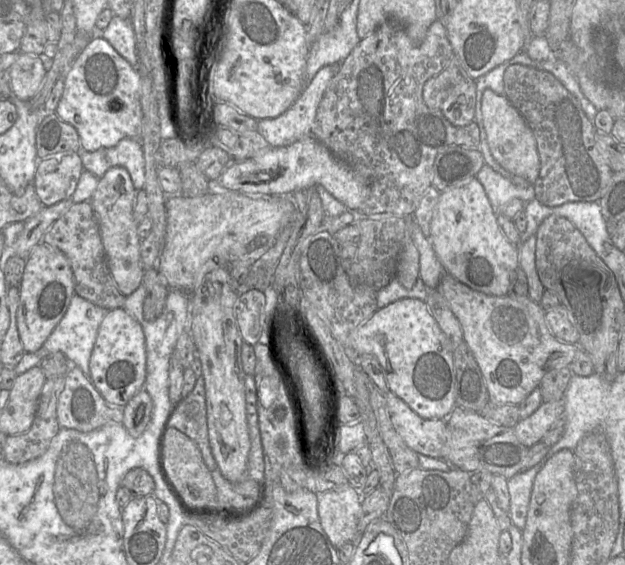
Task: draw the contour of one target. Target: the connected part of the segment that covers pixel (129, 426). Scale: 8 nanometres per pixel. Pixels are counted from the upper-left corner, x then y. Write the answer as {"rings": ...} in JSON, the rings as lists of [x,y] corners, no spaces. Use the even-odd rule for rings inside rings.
{"rings":[[[141,389],[123,407],[122,425],[132,437],[139,437],[150,421],[151,411],[151,397]]]}

